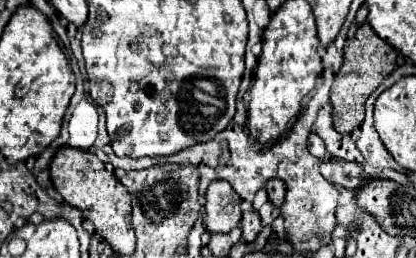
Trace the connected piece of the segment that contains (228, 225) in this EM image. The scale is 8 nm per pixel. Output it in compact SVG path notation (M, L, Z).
M217 179L205 193L205 229L209 233L227 233L241 221L241 199L235 195L231 183Z

